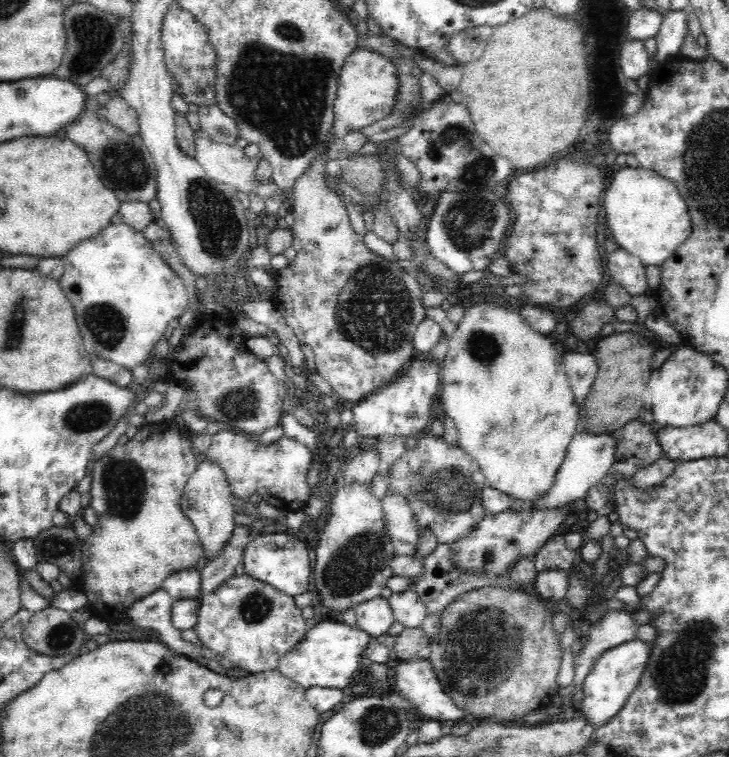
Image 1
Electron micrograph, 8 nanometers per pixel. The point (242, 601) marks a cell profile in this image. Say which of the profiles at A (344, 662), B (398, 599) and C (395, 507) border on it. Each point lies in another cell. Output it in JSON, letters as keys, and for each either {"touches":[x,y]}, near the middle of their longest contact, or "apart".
{"A":{"touches":[292,647]},"B":"apart","C":"apart"}

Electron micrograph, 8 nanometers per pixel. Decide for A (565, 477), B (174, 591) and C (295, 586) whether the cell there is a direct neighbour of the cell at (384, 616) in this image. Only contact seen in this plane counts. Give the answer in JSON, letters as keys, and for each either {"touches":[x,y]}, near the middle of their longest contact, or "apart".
{"A":"apart","B":"apart","C":"apart"}

